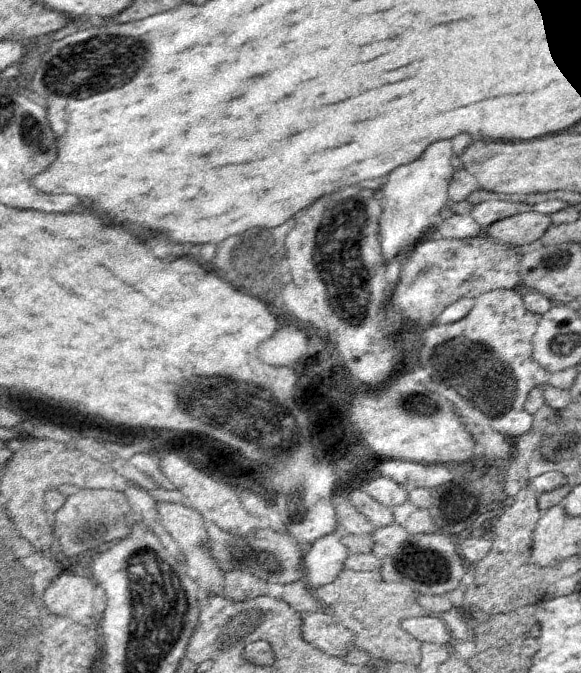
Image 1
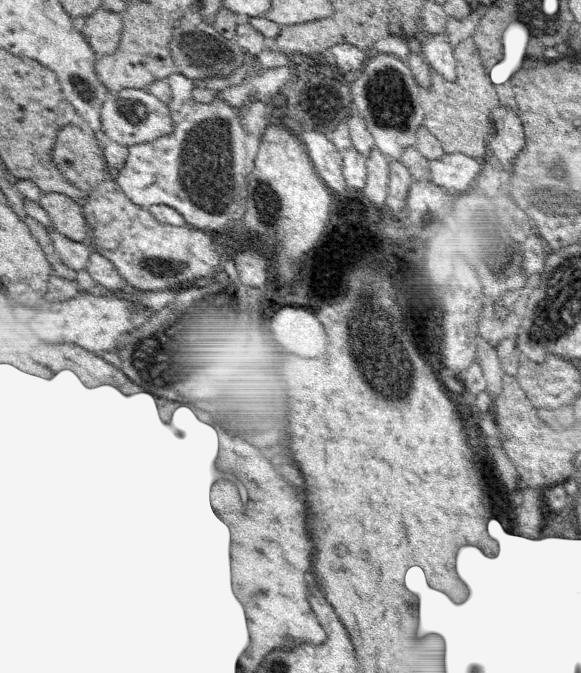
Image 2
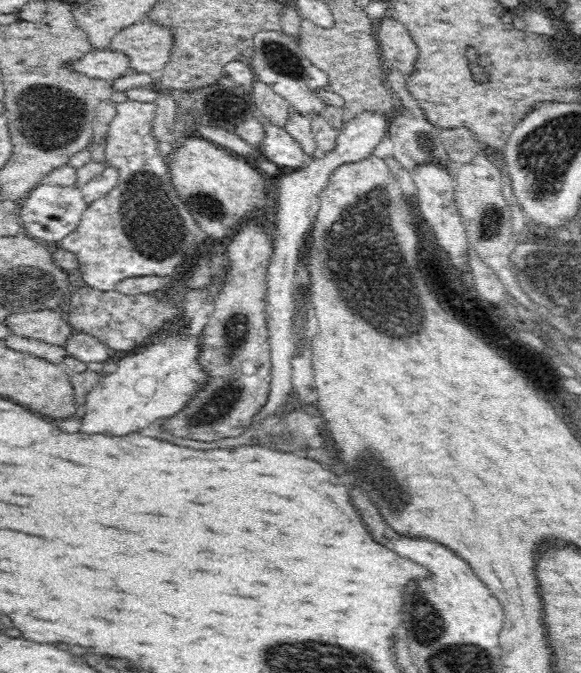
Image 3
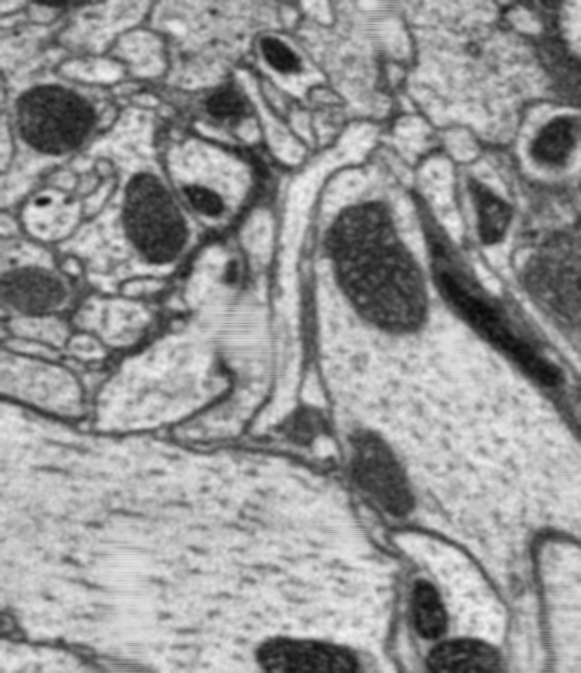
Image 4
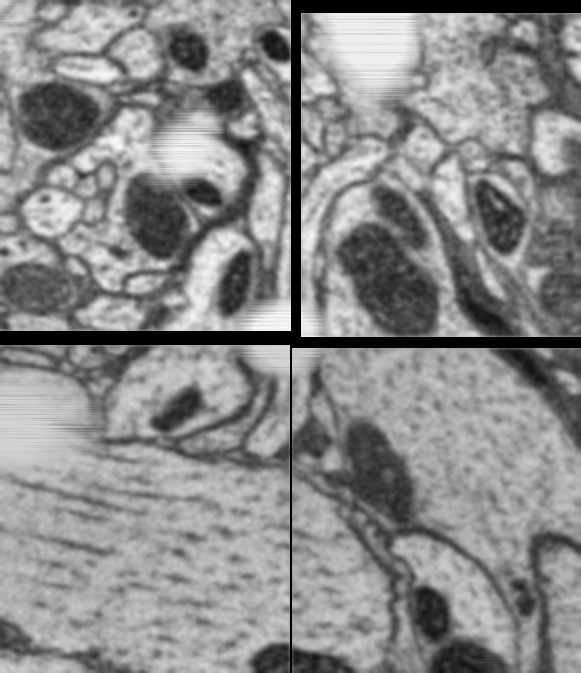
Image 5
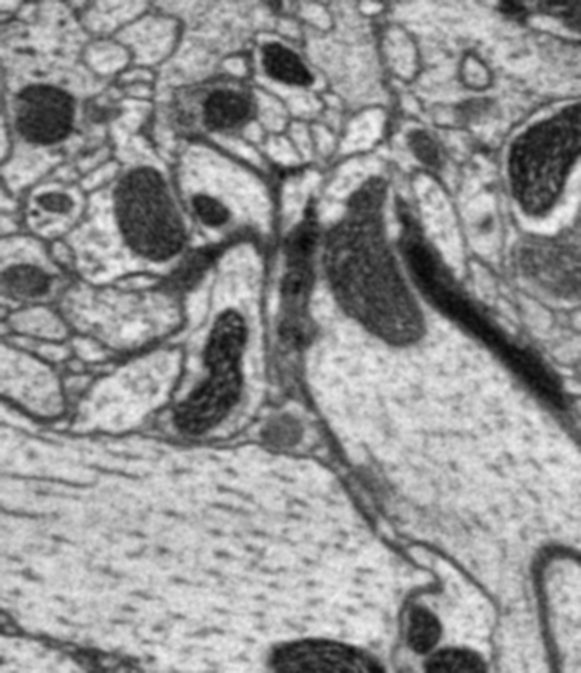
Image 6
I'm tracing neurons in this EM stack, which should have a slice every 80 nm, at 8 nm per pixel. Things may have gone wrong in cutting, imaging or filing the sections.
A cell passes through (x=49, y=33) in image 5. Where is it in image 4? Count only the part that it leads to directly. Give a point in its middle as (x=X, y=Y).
(x=94, y=27)

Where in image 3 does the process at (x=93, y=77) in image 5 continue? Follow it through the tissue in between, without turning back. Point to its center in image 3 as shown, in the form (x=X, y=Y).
(x=102, y=63)

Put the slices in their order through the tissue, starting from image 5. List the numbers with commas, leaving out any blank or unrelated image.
5, 4, 3, 6, 1, 2

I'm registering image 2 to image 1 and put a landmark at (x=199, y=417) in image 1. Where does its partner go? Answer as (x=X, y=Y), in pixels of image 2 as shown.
(x=410, y=361)

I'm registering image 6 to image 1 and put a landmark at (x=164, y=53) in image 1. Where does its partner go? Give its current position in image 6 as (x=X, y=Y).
(x=265, y=646)

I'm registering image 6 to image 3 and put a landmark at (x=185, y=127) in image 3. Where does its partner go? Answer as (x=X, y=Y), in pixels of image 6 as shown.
(x=185, y=127)

